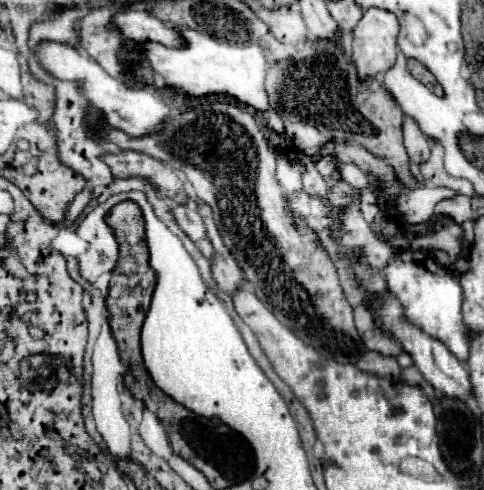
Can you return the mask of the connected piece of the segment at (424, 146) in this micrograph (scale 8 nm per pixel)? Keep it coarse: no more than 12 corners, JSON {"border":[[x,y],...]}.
{"border":[[403,118],[403,140],[417,164],[431,154],[429,138],[411,118]]}

